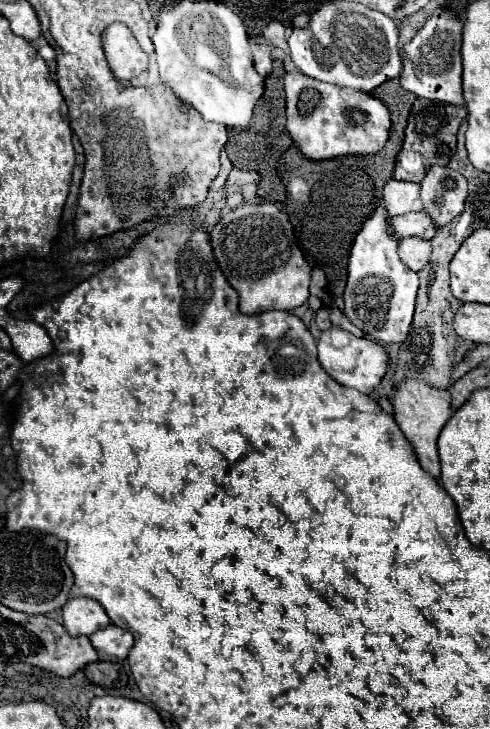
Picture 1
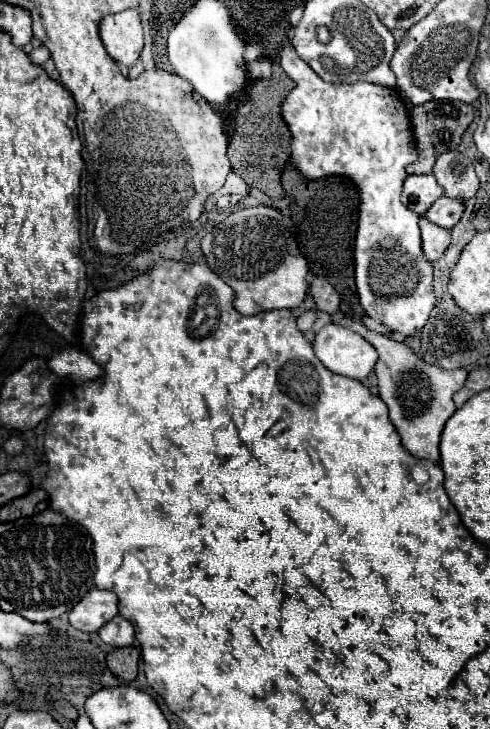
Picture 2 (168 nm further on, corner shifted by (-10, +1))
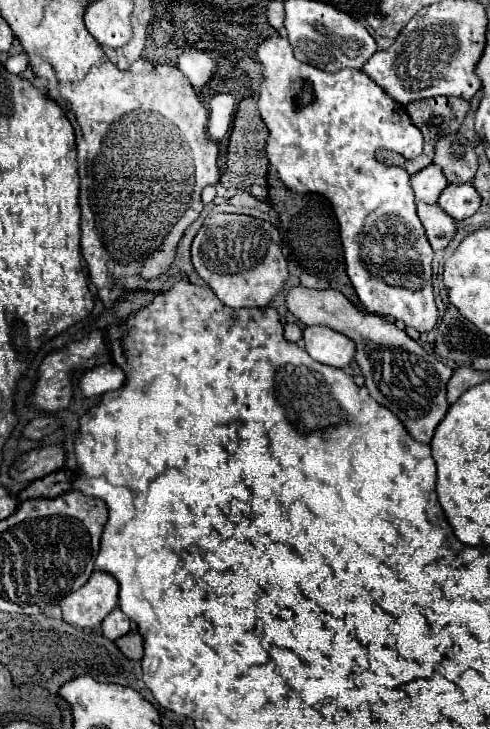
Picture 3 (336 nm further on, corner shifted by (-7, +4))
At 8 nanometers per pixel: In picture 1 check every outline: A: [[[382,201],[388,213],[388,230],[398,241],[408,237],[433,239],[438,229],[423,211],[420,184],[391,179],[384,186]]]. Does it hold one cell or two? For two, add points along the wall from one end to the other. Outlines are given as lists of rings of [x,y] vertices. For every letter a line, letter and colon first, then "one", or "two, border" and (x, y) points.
A: two, border (422, 210), (405, 213), (388, 217)

